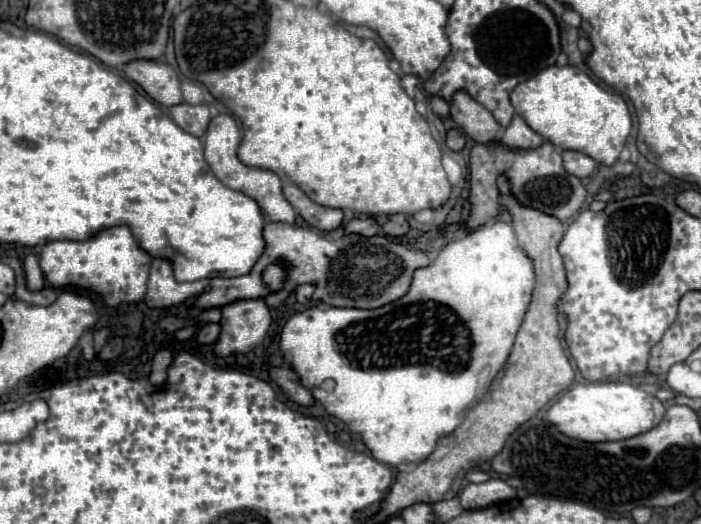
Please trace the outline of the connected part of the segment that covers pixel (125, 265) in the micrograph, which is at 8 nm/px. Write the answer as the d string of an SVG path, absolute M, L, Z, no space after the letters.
M127 225L103 229L87 241L51 241L43 247L39 257L47 285L55 289L61 289L65 285L93 289L105 299L105 305L141 301L145 297L151 261L153 257L139 247Z

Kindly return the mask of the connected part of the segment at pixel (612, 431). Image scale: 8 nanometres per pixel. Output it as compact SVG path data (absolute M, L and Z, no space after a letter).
M579 383L557 399L547 411L547 419L561 433L589 443L635 437L659 425L663 415L665 403L631 383Z

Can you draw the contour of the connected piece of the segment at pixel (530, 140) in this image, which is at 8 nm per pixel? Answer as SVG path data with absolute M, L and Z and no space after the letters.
M515 115L511 125L501 135L501 143L509 149L537 149L543 145L543 139L519 115Z

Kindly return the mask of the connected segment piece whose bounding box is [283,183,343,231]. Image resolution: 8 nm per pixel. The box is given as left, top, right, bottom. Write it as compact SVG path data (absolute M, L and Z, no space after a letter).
M285 183L283 187L285 199L295 207L295 211L315 229L319 231L333 231L341 225L343 221L343 211L341 209L329 209L323 205L313 203L297 185Z

